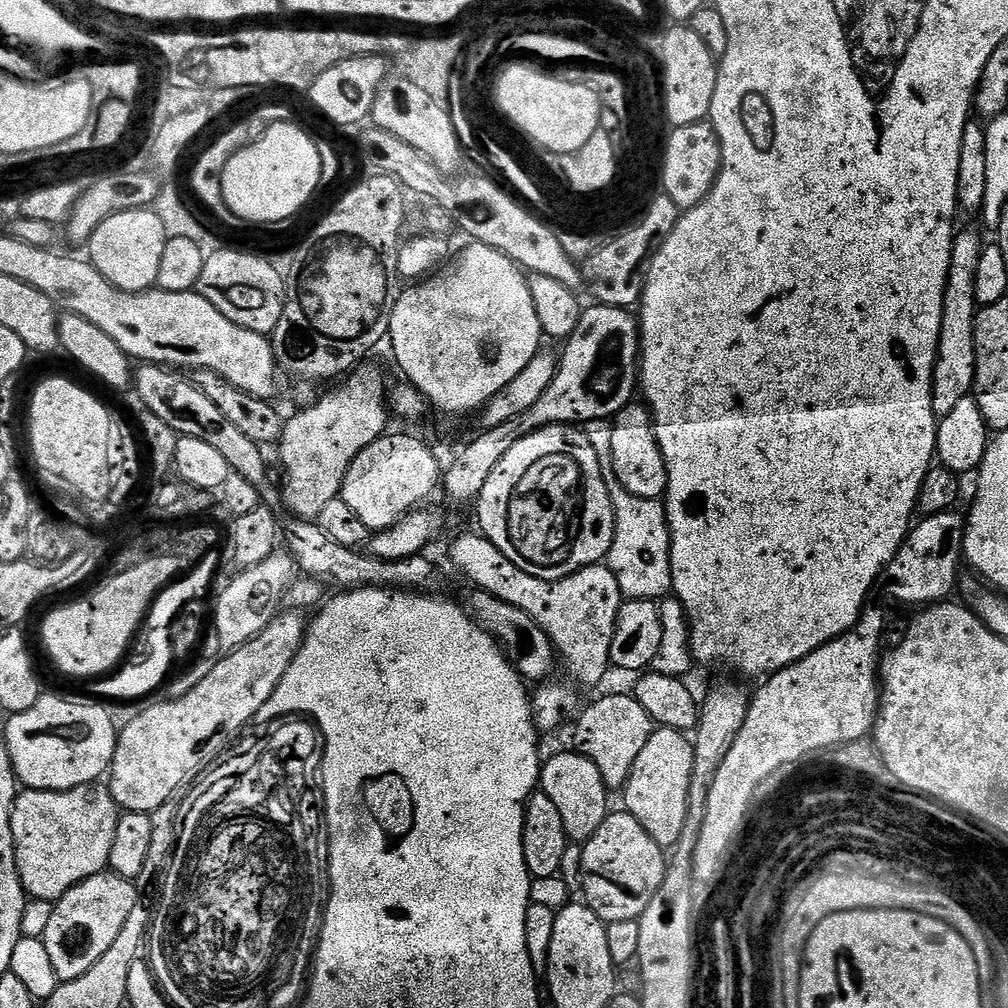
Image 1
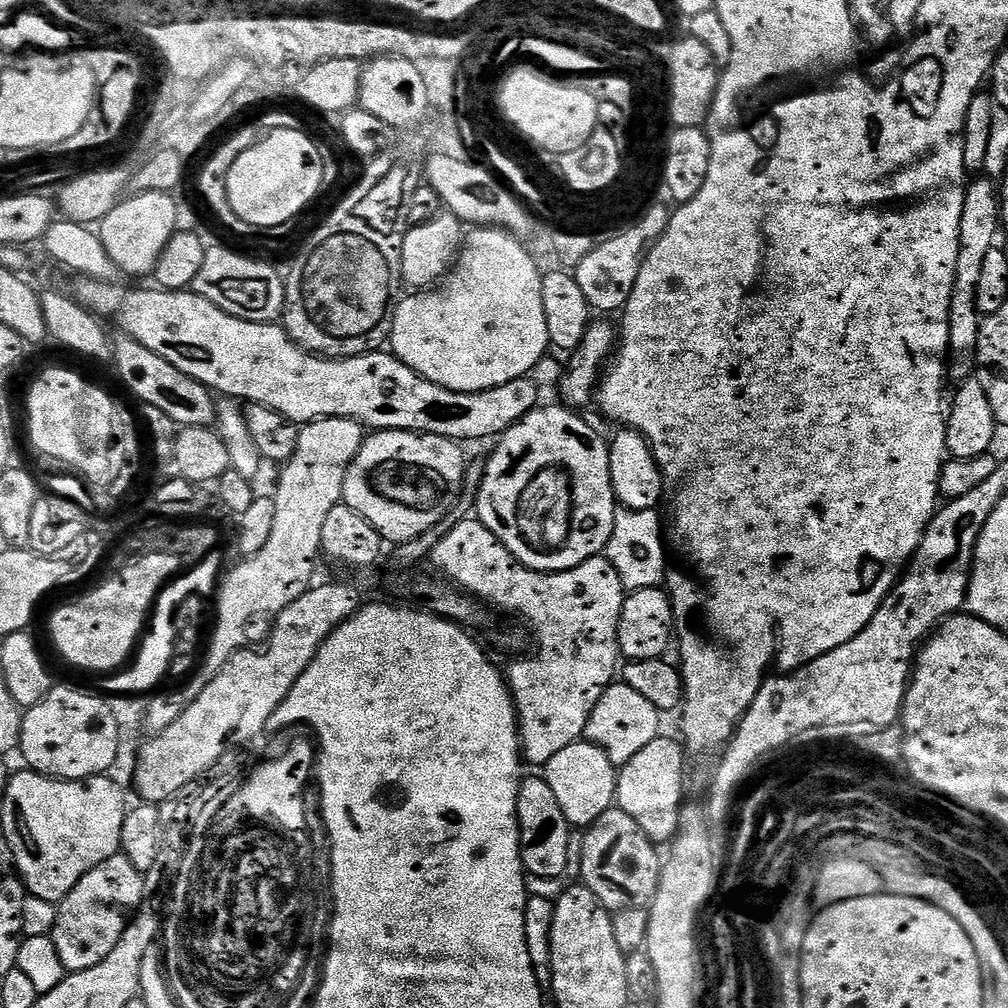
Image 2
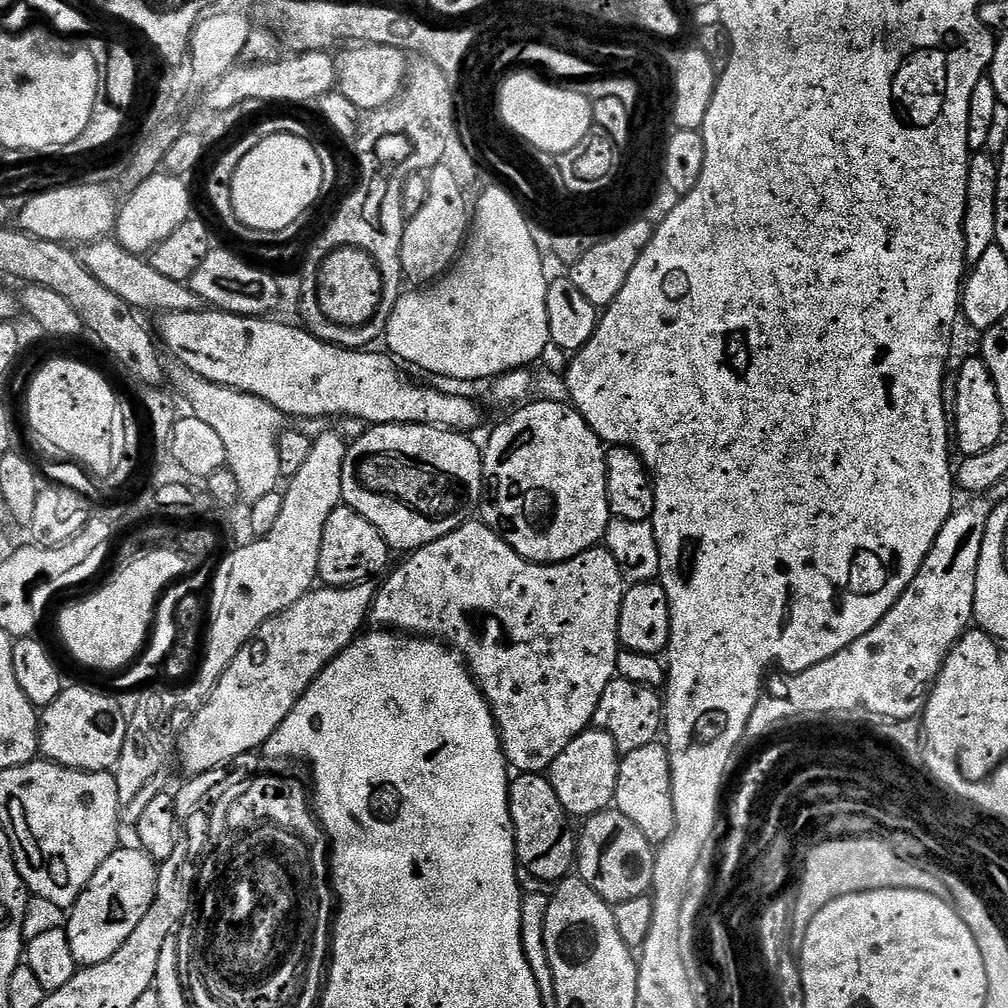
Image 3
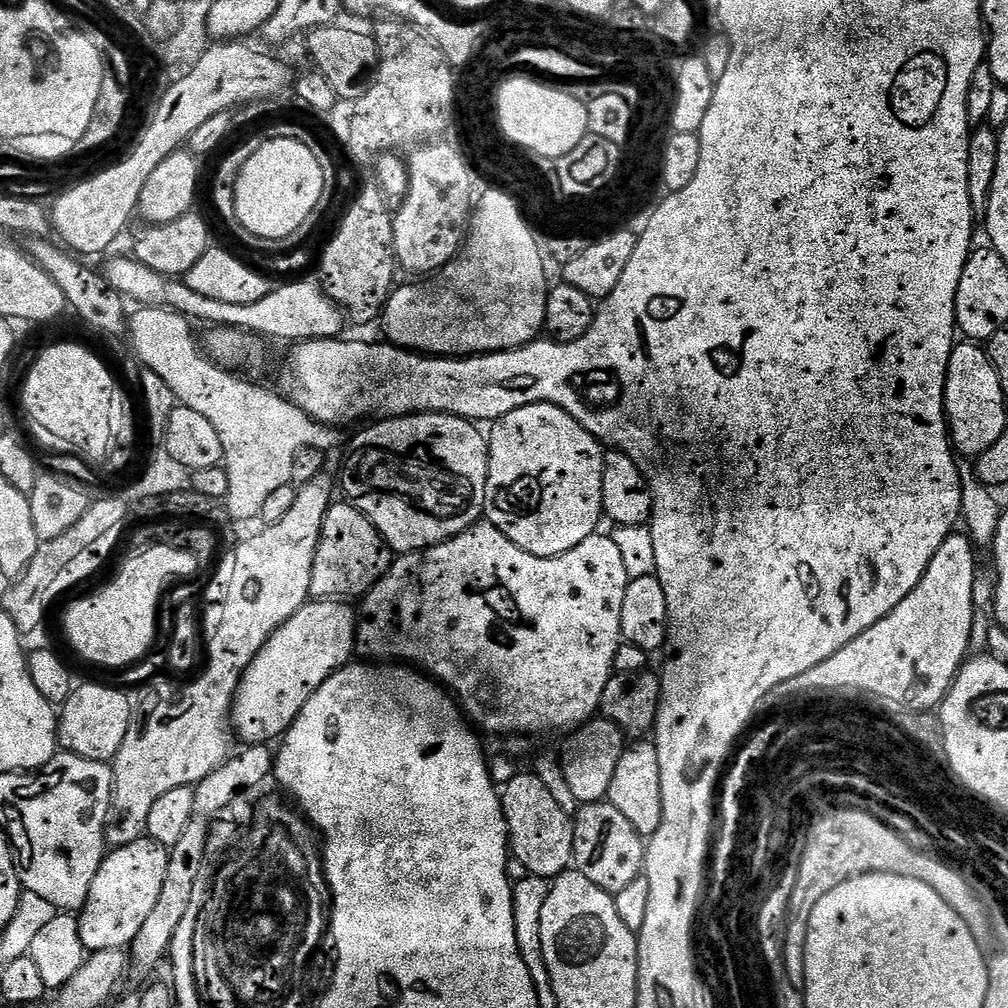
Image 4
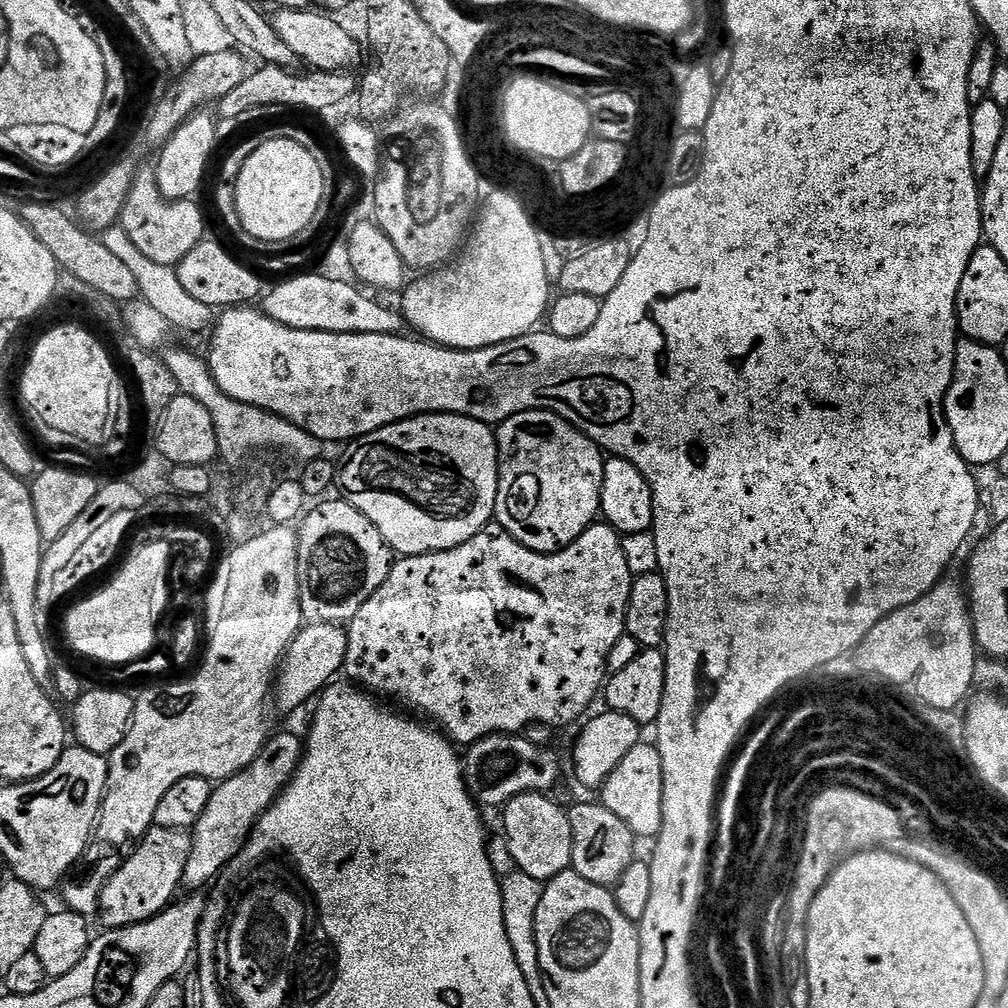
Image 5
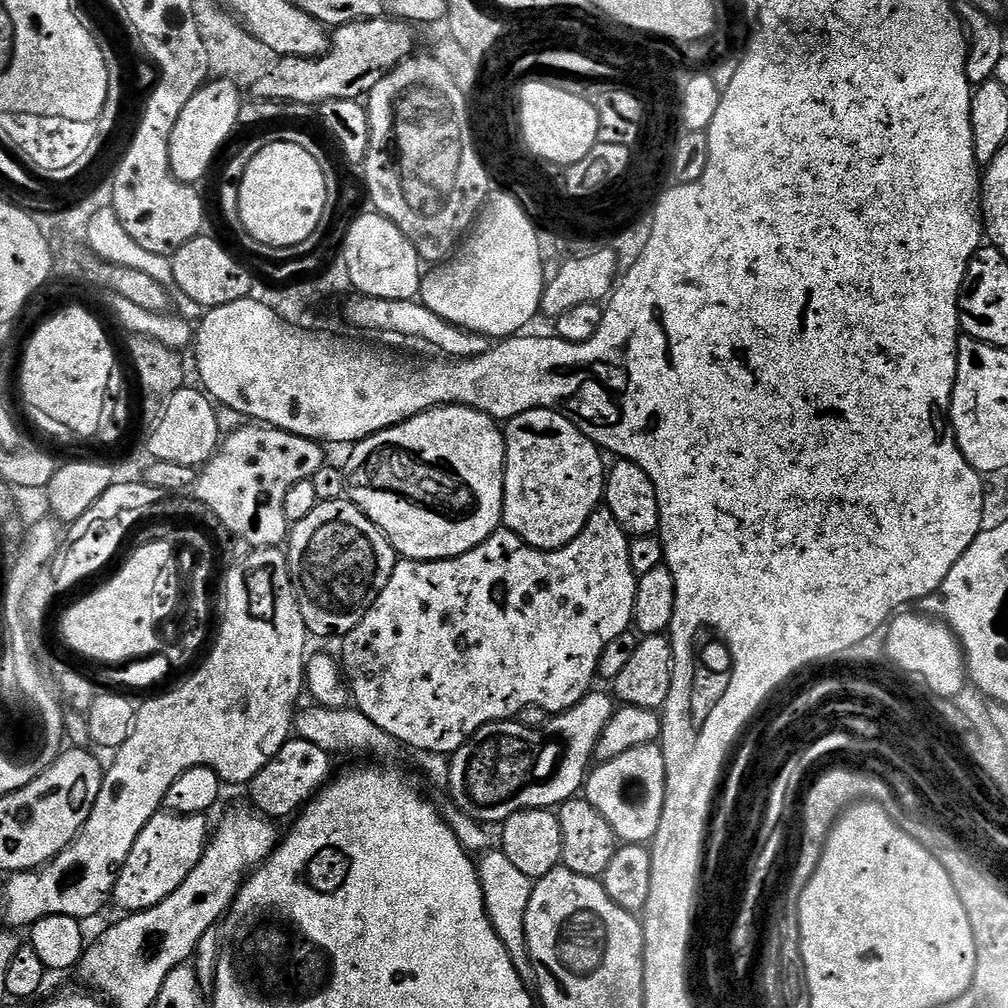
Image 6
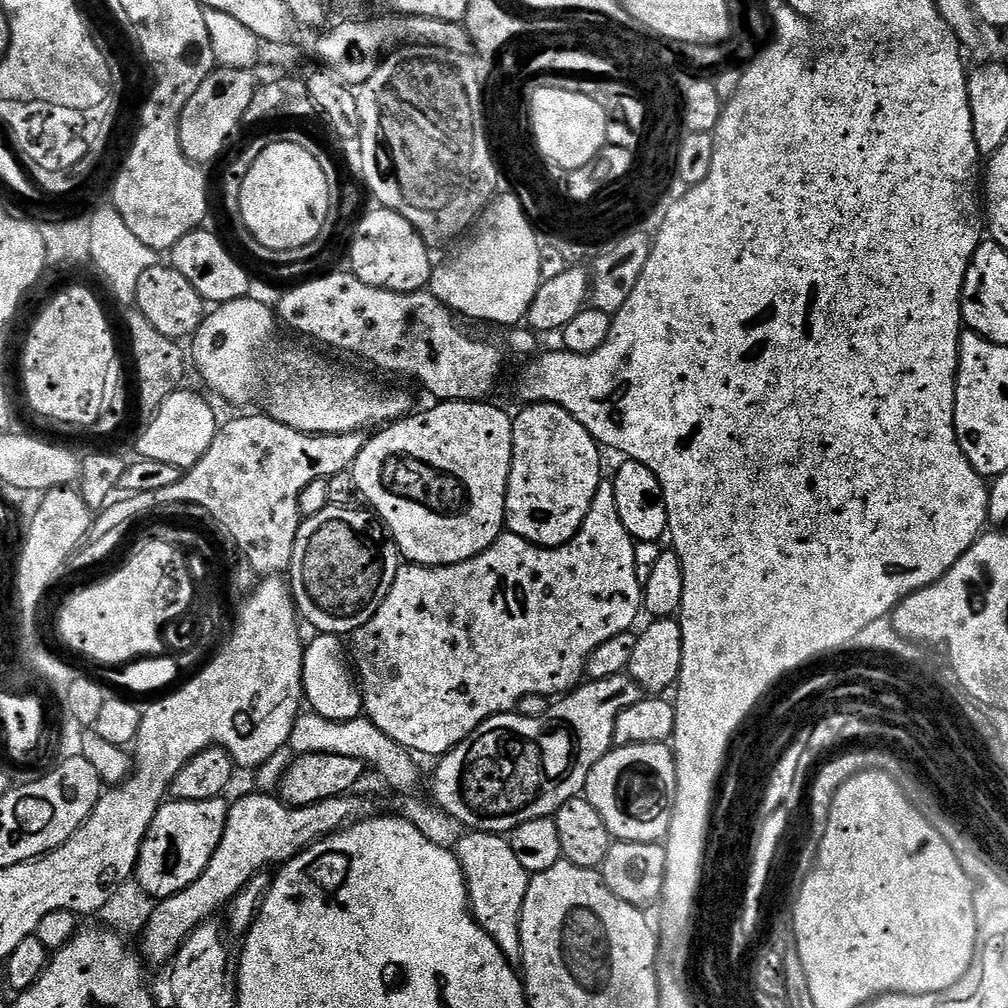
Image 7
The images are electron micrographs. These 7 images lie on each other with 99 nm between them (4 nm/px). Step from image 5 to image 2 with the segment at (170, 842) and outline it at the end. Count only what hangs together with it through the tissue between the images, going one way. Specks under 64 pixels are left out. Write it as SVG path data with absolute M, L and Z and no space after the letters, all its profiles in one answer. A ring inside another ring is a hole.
M117 854L94 866L94 870L90 870L90 874L86 874L82 882L74 886L71 894L60 901L51 938L54 946L58 946L58 958L62 958L65 973L98 966L98 962L102 962L102 958L106 958L106 954L118 946L118 938L122 938L130 914L145 903L144 877L145 873L139 872L127 856Z

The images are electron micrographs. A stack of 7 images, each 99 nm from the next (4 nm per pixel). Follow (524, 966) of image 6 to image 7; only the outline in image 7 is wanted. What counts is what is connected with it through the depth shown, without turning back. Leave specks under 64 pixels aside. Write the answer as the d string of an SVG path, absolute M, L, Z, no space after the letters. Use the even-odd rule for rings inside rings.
M469 831L454 849L462 866L464 881L468 887L468 902L472 916L494 938L498 950L509 962L519 961L522 950L520 919L526 902L526 890L530 873L518 862L507 835L494 832Z

